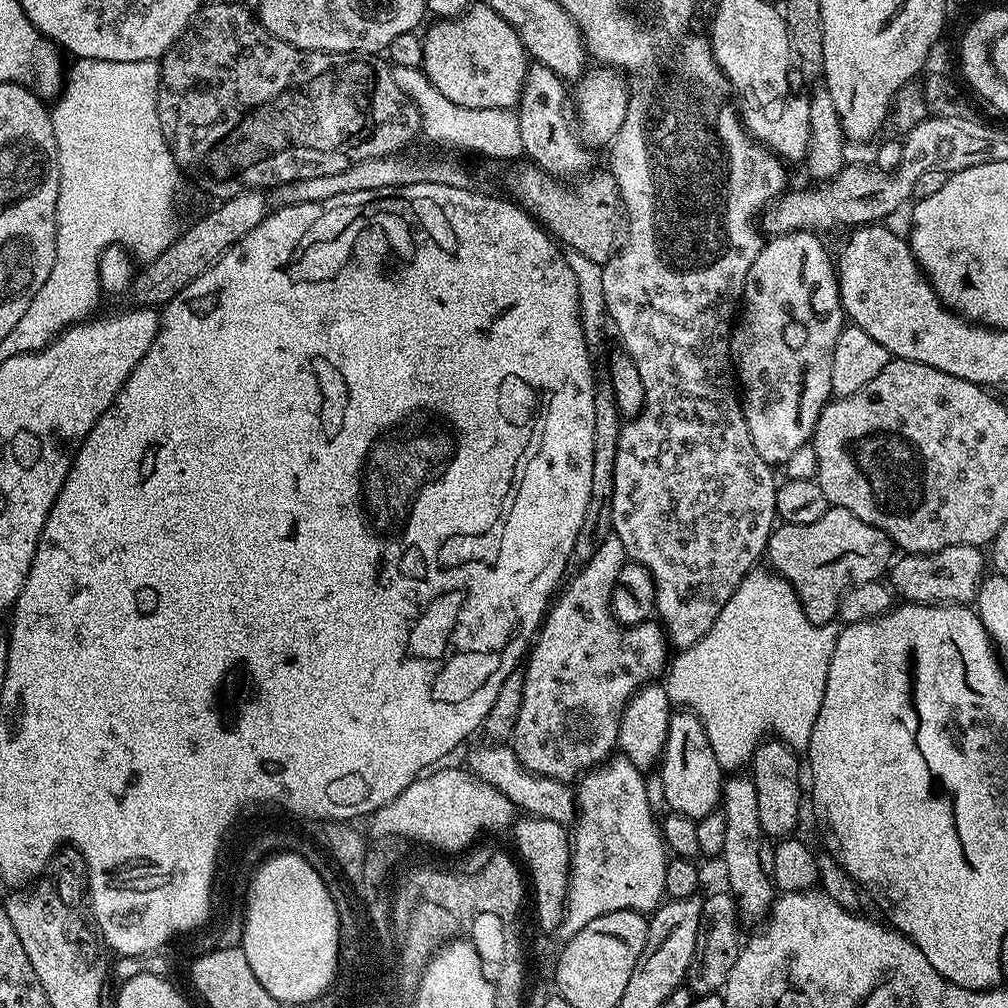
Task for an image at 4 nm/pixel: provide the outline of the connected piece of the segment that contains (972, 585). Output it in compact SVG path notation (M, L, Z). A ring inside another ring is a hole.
M950 546L930 554L904 554L891 565L890 588L901 601L913 604L967 604L971 605L980 591L980 583L986 575L986 556L974 546Z

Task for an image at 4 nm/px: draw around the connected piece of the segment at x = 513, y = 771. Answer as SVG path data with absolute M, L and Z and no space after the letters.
M483 742L468 756L467 771L478 777L482 782L494 786L506 798L510 798L521 813L530 816L541 816L550 822L558 822L565 826L571 825L578 815L574 792L565 781L535 776L526 770L516 757L516 751L504 742Z

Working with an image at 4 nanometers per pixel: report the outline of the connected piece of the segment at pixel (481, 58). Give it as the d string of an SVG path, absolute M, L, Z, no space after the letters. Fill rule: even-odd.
M472 2L461 16L440 18L432 23L436 24L429 23L423 29L424 34L422 32L422 67L435 89L450 98L450 102L458 102L458 106L470 106L474 110L512 110L519 105L530 57L514 26L510 26L502 14L482 2Z

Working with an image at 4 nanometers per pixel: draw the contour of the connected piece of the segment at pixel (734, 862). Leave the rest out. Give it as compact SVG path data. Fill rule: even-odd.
M732 774L725 779L722 810L726 814L726 846L722 861L724 860L724 872L728 875L727 887L736 899L737 913L745 921L763 921L772 911L774 885L770 873L762 870L762 861L758 859L758 842L762 833L758 822L758 790L754 790L751 775Z

